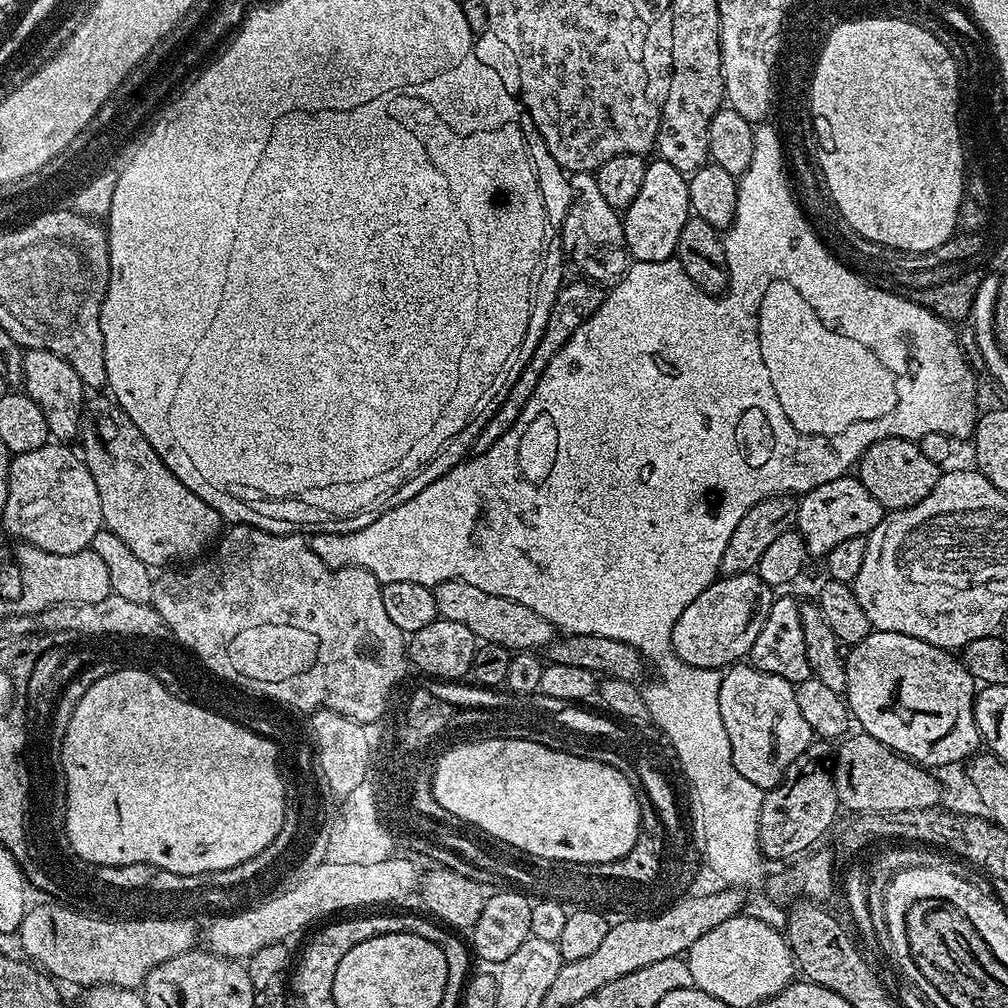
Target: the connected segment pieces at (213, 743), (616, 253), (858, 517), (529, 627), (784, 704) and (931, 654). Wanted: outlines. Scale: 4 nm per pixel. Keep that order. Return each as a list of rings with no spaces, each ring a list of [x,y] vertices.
[[[118,669],[94,682],[75,706],[74,714],[70,714],[64,738],[69,741],[64,760],[70,766],[70,834],[75,836],[77,856],[86,862],[102,867],[147,862],[158,870],[174,874],[215,874],[230,870],[230,866],[238,866],[238,862],[246,862],[246,858],[254,858],[254,854],[262,854],[266,846],[270,846],[270,842],[274,842],[274,838],[278,838],[278,834],[284,831],[282,768],[269,749],[269,744],[256,741],[256,736],[234,731],[231,726],[222,726],[214,718],[203,717],[197,711],[186,710],[179,702],[169,702],[168,695],[162,694],[162,689],[154,686],[153,680],[149,680],[149,675],[142,669]]]
[[[571,173],[568,180],[571,206],[560,231],[563,252],[571,265],[573,262],[589,281],[610,286],[621,279],[630,263],[628,247],[625,244],[623,219],[617,209],[612,208],[606,202],[606,198],[599,193],[593,173]]]
[[[849,474],[803,493],[798,500],[795,527],[806,542],[809,557],[826,558],[830,550],[838,546],[838,542],[846,542],[846,538],[867,536],[874,526],[878,526],[878,522],[882,522],[885,514],[886,509],[880,505],[878,498],[874,498],[874,494],[862,486],[860,479]]]
[[[447,580],[436,585],[436,611],[439,619],[459,622],[461,626],[470,629],[470,634],[476,636],[477,641],[486,644],[497,644],[515,654],[517,652],[530,652],[547,649],[554,639],[554,629],[542,614],[534,614],[530,606],[522,606],[522,602],[514,602],[510,598],[498,598],[498,594],[486,594],[486,590],[478,590],[478,586],[470,586],[470,582],[461,580]]]
[[[737,663],[721,675],[718,710],[722,710],[722,726],[726,726],[738,774],[759,788],[767,790],[780,783],[788,767],[814,743],[810,726],[798,707],[793,684],[786,678],[778,678],[778,674],[766,674],[751,663]]]
[[[872,631],[866,638],[862,638],[862,642],[851,645],[850,651],[847,653],[844,669],[846,670],[846,686],[844,692],[848,701],[848,710],[853,721],[856,720],[859,731],[864,732],[867,736],[878,738],[878,742],[882,742],[886,746],[890,746],[890,750],[894,750],[899,756],[905,756],[907,760],[913,760],[915,764],[921,765],[929,770],[937,770],[936,768],[944,768],[947,764],[956,764],[959,760],[963,762],[971,761],[972,757],[981,751],[982,741],[980,739],[980,731],[974,722],[974,710],[972,702],[976,699],[978,691],[977,681],[973,680],[971,674],[968,673],[968,667],[964,665],[963,659],[956,660],[951,651],[938,646],[930,646],[930,642],[922,642],[918,638],[910,638],[910,634],[894,634],[893,632],[877,632]]]

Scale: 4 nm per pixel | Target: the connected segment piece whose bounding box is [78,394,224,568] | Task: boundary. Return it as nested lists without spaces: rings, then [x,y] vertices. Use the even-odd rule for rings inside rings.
[[[100,395],[89,397],[81,407],[78,440],[82,442],[80,452],[84,464],[98,489],[105,529],[122,538],[122,542],[151,568],[162,568],[171,565],[168,564],[170,562],[176,564],[199,557],[219,539],[224,528],[223,517],[170,473],[155,454],[153,446],[143,437],[142,430],[130,421],[129,415],[111,397]]]

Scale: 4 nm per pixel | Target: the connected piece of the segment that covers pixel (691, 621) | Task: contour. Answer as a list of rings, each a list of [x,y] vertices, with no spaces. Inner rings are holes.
[[[755,571],[716,579],[682,610],[682,618],[674,622],[672,648],[676,656],[695,668],[717,670],[743,661],[751,653],[762,626],[766,626],[773,599],[774,589],[762,582]]]

